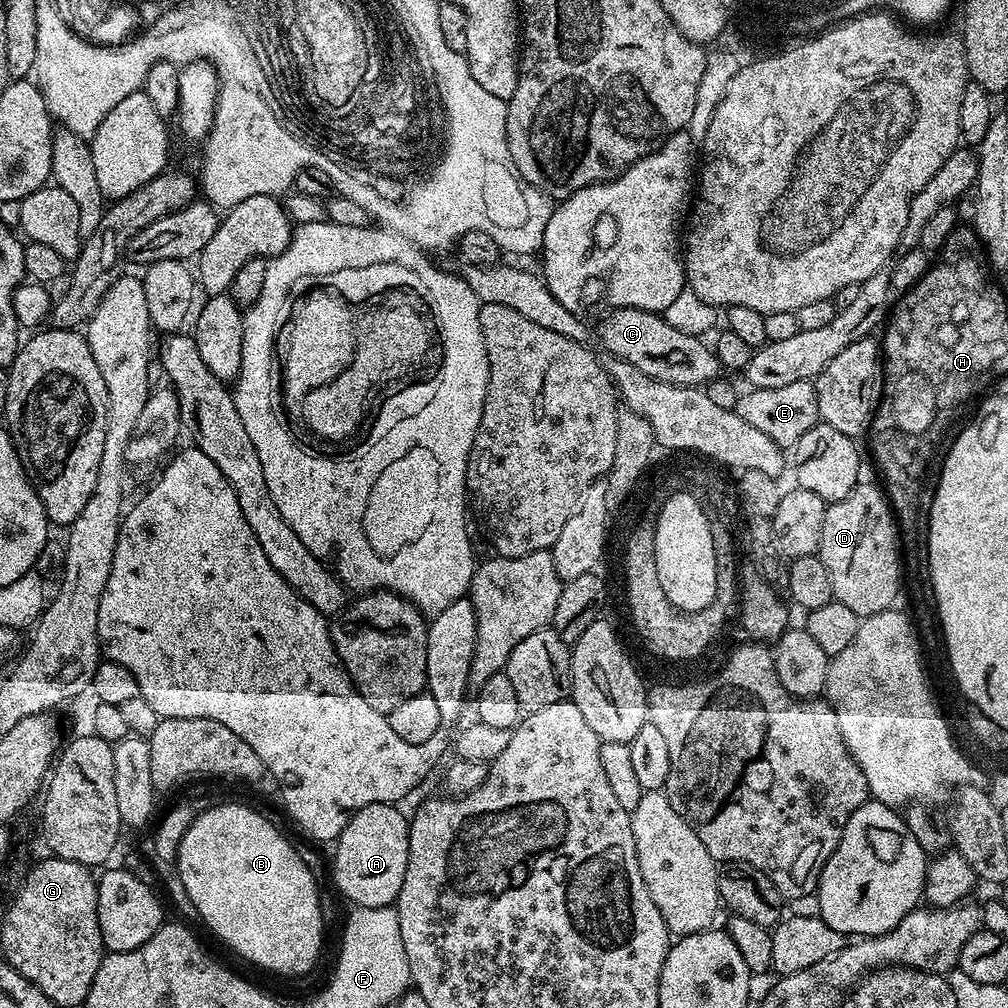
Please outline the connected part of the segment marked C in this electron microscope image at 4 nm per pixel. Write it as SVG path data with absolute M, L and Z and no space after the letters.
M613 308L600 324L600 340L609 357L630 362L651 380L678 384L682 388L707 385L721 375L715 351L703 344L699 335L675 329L663 315L637 308Z

